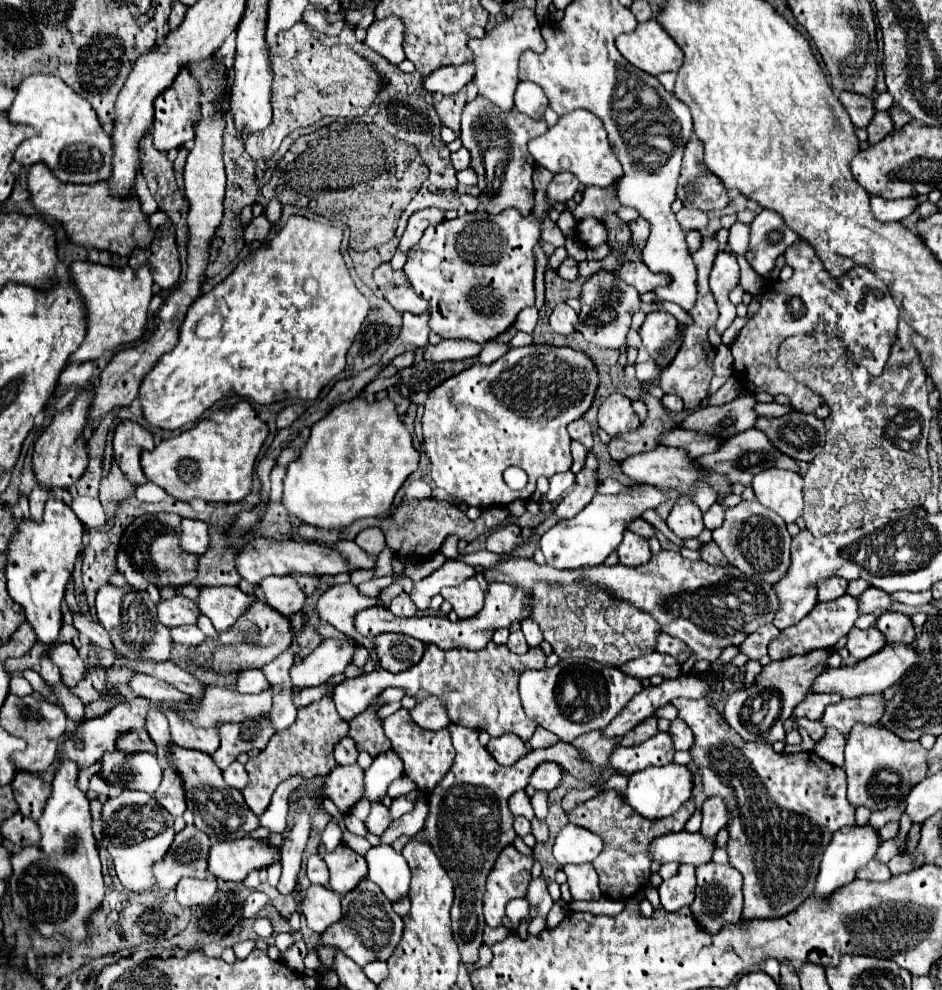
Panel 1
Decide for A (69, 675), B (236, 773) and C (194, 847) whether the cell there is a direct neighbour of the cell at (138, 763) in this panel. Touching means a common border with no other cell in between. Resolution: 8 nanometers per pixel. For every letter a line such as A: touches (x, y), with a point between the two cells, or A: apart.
A: apart
B: apart
C: apart

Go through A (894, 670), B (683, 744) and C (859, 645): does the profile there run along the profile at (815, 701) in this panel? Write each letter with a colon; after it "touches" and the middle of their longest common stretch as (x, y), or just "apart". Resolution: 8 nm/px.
A: touches (827, 692)
B: apart
C: apart

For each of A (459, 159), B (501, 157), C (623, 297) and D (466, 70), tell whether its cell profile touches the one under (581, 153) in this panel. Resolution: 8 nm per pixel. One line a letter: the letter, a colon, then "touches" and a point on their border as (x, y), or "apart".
A: apart
B: touches (528, 143)
C: apart
D: apart

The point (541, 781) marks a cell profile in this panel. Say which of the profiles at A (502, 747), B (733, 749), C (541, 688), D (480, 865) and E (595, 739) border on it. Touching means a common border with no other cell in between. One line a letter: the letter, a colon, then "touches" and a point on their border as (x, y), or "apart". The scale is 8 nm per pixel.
A: apart
B: apart
C: apart
D: touches (544, 762)
E: apart

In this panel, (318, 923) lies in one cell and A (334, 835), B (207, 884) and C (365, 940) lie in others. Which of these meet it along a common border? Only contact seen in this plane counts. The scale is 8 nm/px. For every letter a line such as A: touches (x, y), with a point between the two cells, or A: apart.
A: apart
B: apart
C: touches (341, 916)

